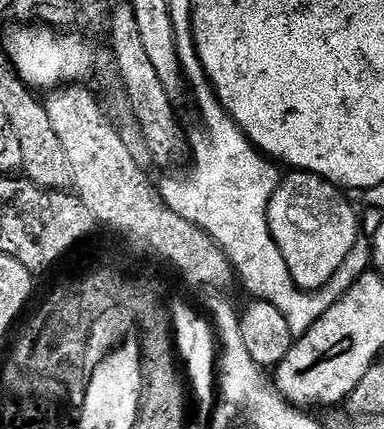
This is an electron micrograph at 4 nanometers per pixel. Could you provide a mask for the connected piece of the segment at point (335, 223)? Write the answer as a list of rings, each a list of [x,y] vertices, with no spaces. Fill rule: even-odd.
[[[294,170],[273,187],[269,201],[269,233],[289,270],[295,286],[306,293],[317,293],[337,275],[345,258],[353,251],[359,236],[359,215],[345,203],[333,184],[306,171]]]

